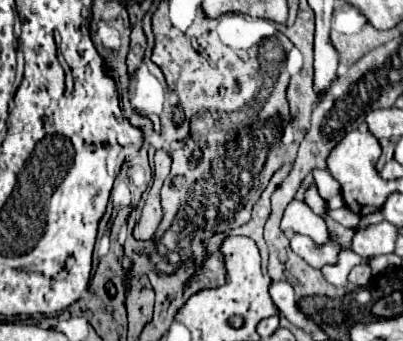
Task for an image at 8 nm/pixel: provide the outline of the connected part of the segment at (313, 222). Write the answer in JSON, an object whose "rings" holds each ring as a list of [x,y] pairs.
{"rings":[[[292,201],[282,217],[282,231],[292,231],[298,235],[308,235],[314,243],[326,243],[328,229],[320,215],[316,215],[306,203]]]}

